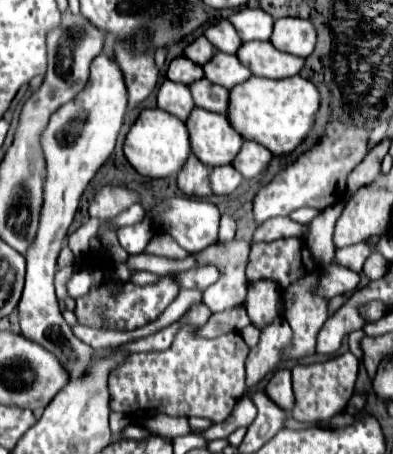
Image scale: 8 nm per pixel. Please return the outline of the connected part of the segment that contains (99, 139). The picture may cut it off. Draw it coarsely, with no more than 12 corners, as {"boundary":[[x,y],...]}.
{"boundary":[[115,58],[49,120],[39,232],[27,250],[21,334],[85,374],[95,352],[53,288],[79,198],[127,112]]}

